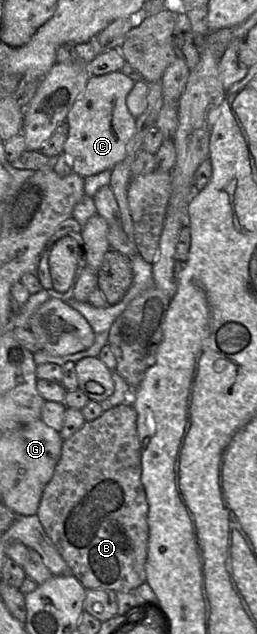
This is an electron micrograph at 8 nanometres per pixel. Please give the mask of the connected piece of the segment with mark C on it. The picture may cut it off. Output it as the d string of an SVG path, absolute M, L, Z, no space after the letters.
M117 71L92 76L67 114L69 132L64 153L71 162L73 172L84 177L92 176L114 166L126 157L127 145L136 131L136 119L130 113L126 100L135 81Z

